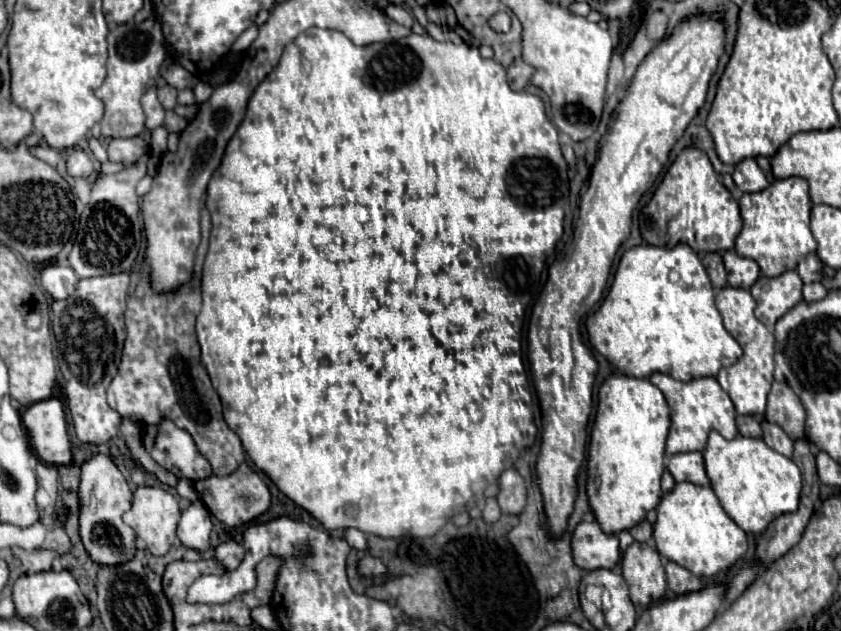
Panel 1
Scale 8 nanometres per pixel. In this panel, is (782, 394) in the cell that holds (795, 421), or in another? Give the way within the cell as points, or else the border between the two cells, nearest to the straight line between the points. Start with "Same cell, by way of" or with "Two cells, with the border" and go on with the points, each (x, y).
Same cell, by way of (792, 418)

